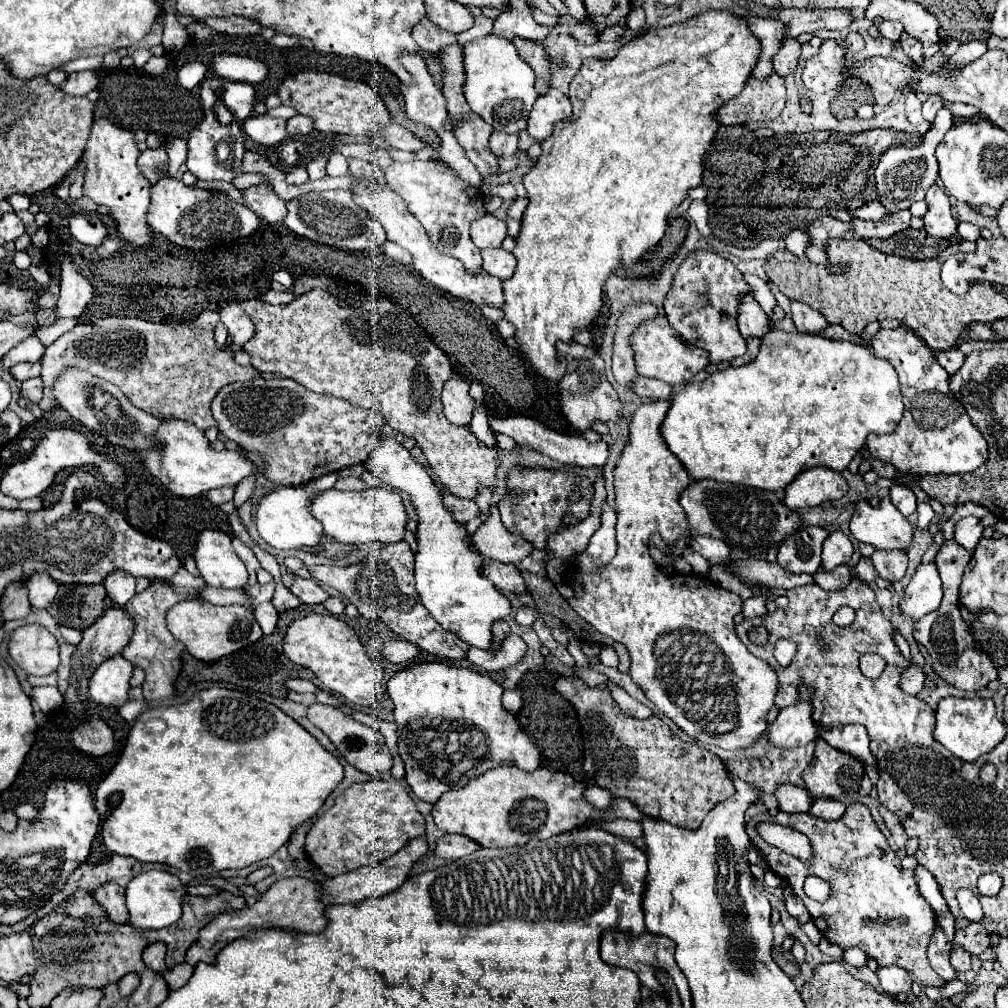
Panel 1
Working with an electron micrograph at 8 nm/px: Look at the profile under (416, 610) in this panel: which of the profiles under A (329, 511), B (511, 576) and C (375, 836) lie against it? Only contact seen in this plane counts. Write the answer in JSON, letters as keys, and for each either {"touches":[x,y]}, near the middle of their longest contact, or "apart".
{"A":{"touches":[393,542]},"B":"apart","C":"apart"}

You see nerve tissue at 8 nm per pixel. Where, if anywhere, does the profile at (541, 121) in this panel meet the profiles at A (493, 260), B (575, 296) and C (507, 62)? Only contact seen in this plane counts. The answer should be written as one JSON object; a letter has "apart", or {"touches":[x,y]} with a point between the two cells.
{"A":"apart","B":{"touches":[561,120]},"C":{"touches":[529,112]}}

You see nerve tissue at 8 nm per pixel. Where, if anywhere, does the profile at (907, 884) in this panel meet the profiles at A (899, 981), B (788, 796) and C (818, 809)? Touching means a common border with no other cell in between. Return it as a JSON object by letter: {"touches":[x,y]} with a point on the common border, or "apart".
{"A":{"touches":[900,967]},"B":{"touches":[794,812]},"C":{"touches":[826,819]}}

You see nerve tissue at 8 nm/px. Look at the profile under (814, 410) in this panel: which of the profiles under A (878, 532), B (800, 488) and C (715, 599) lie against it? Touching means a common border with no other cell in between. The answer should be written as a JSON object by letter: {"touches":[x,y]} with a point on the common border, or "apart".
{"A":"apart","B":{"touches":[811,467]},"C":{"touches":[667,445]}}

